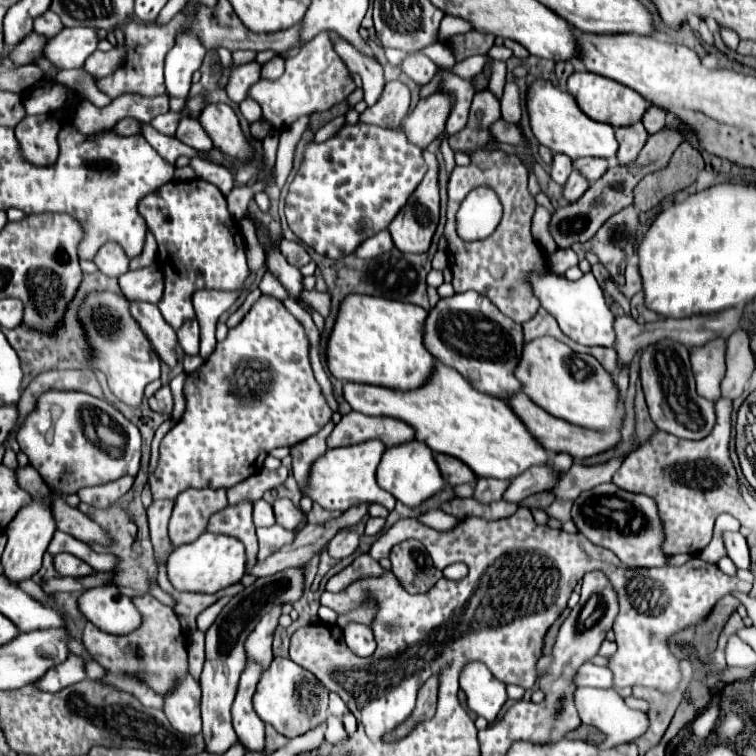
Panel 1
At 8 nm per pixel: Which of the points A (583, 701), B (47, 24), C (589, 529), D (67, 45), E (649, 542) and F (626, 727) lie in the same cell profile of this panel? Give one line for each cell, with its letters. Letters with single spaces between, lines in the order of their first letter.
A F
B
C E
D

